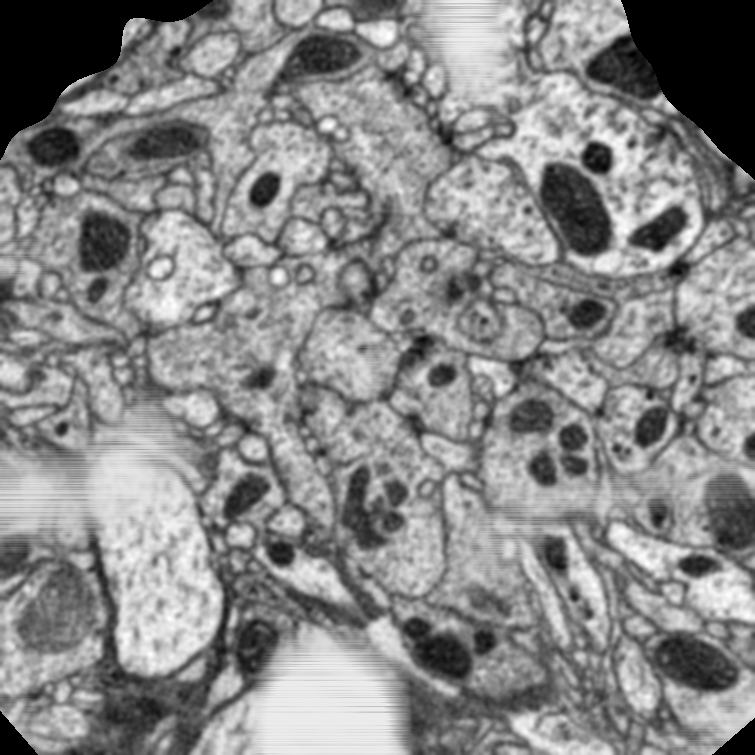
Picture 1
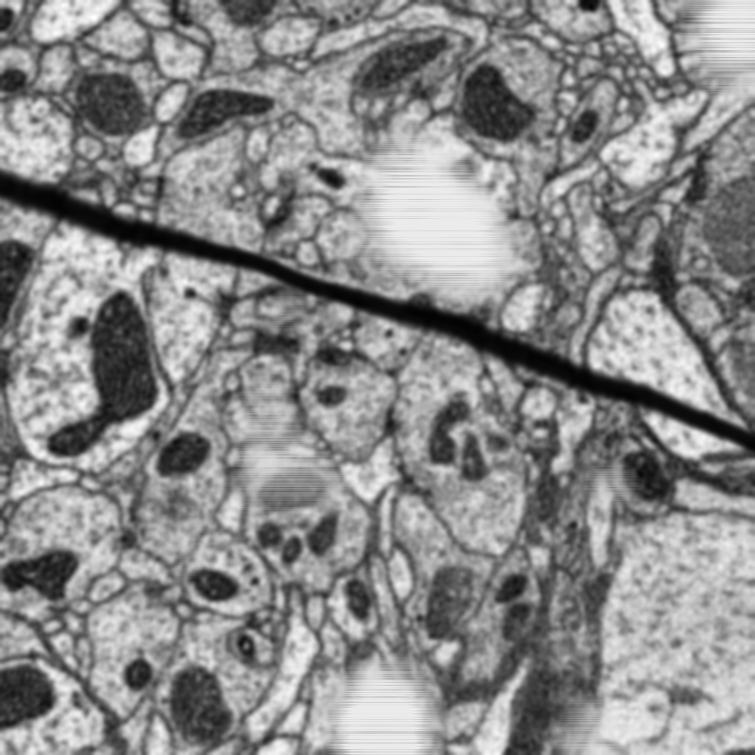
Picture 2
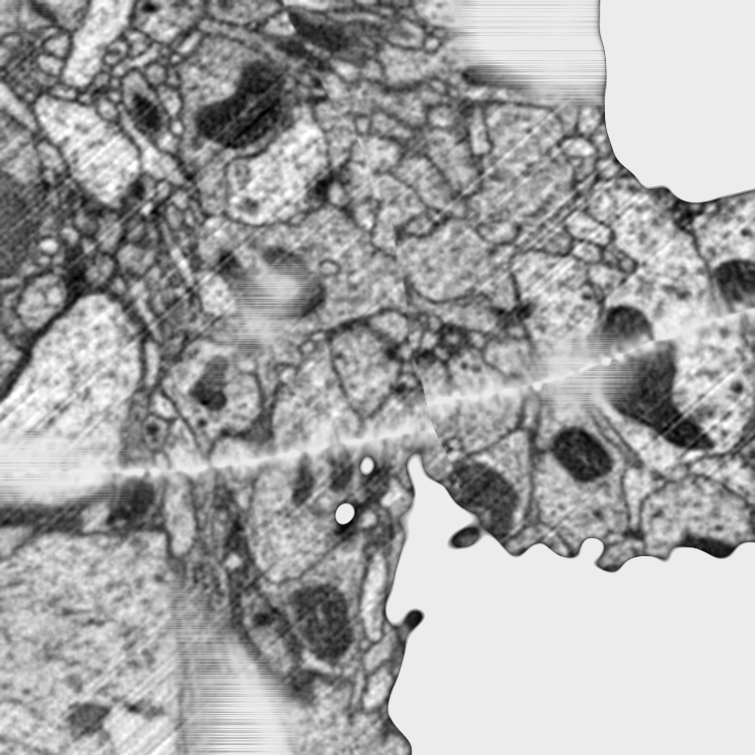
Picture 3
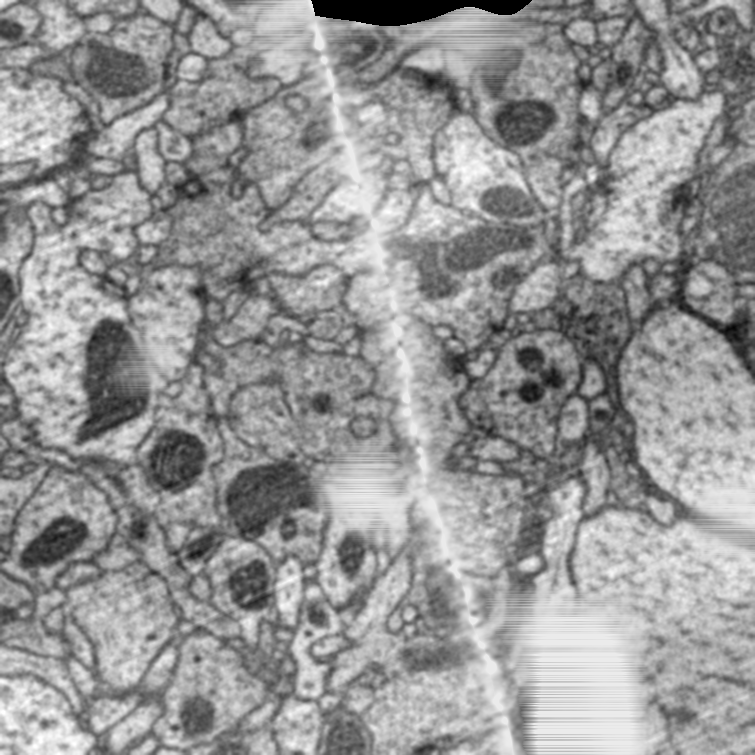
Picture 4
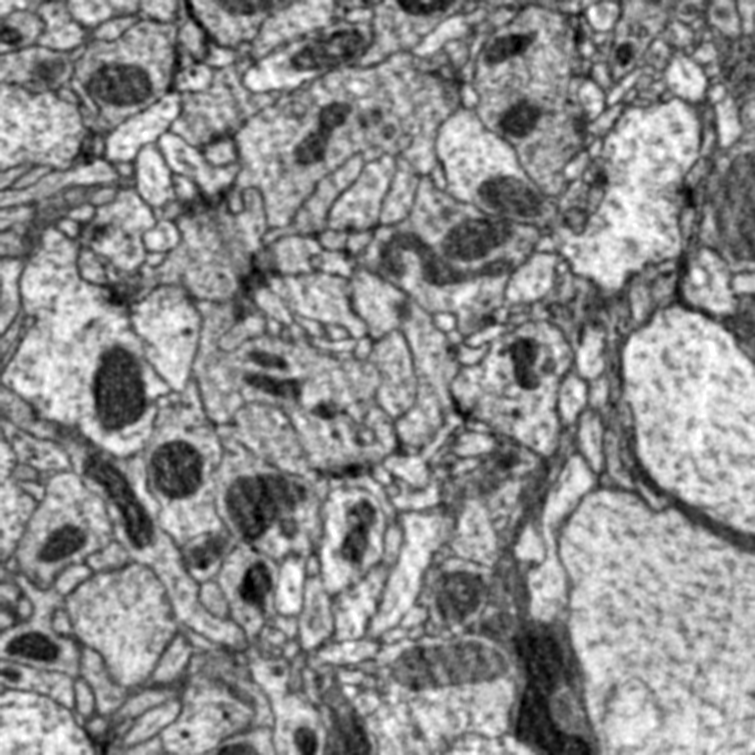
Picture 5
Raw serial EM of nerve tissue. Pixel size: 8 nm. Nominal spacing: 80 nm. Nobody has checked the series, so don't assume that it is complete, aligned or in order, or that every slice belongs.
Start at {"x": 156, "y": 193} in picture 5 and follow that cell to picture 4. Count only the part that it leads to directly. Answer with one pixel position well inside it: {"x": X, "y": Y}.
{"x": 150, "y": 169}

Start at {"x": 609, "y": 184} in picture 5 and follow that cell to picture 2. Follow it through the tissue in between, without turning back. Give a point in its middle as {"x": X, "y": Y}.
{"x": 641, "y": 156}

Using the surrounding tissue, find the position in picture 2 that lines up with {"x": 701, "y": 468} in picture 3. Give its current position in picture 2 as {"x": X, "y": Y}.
{"x": 63, "y": 473}

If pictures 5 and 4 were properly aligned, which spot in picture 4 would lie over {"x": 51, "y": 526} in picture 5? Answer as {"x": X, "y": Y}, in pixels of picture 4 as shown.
{"x": 48, "y": 517}

